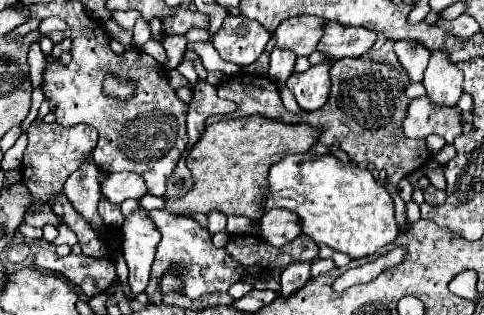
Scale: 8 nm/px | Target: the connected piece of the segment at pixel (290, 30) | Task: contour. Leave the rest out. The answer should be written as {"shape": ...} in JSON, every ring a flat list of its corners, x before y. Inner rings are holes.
{"shape":[[291,17,275,29,275,47,289,49,295,55,309,57,315,51,319,37,323,33,321,25,323,19,319,17]]}

